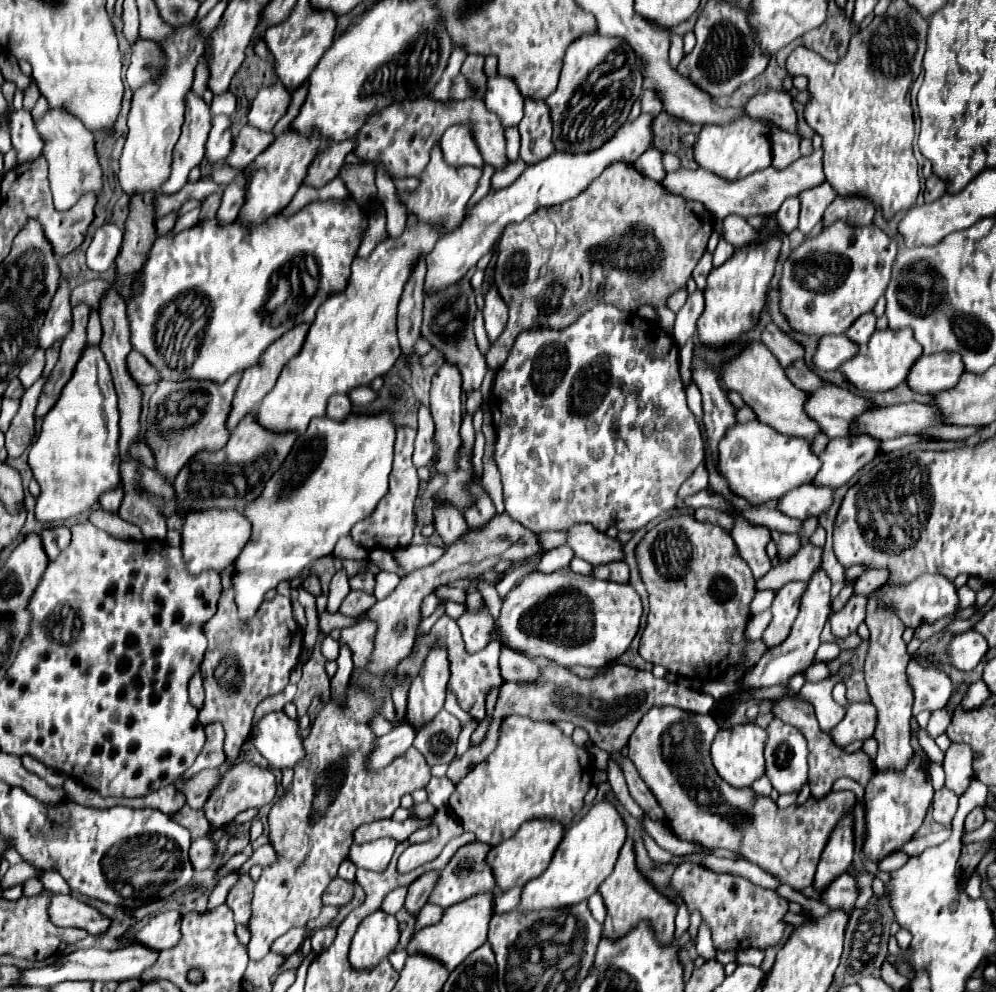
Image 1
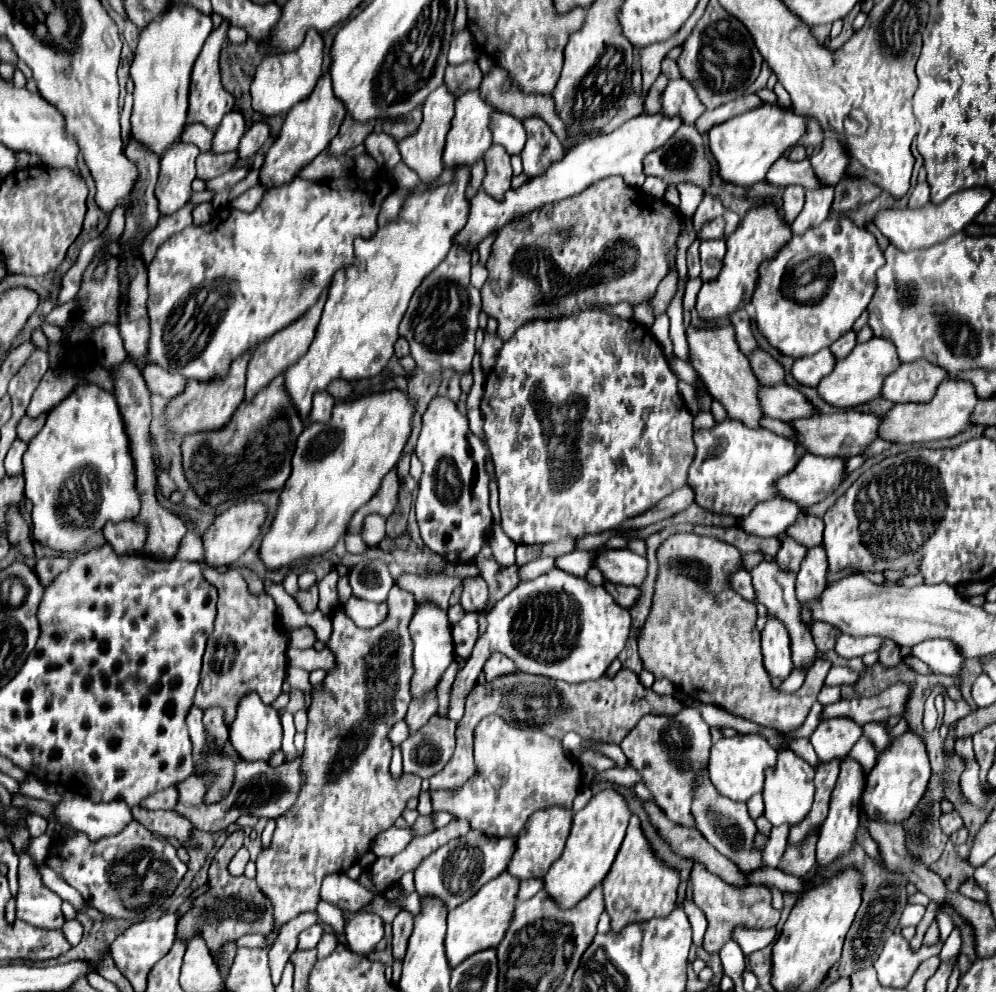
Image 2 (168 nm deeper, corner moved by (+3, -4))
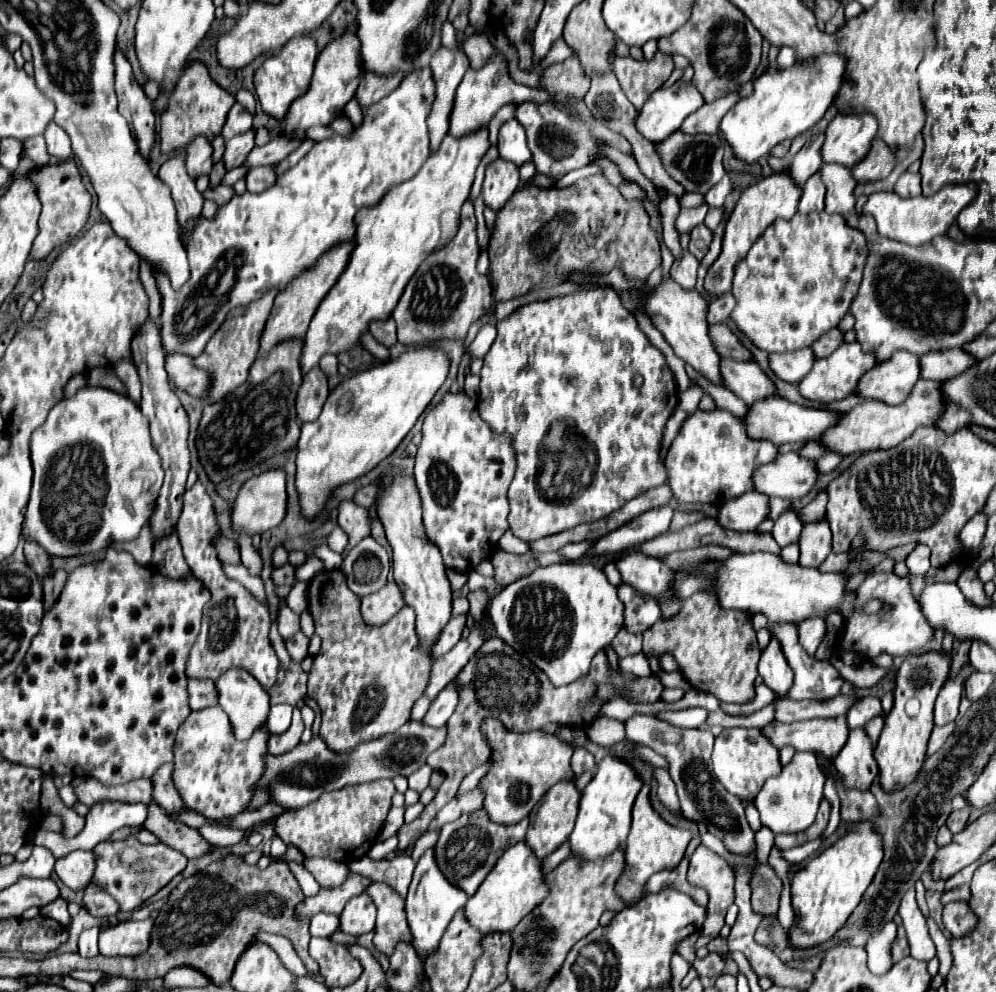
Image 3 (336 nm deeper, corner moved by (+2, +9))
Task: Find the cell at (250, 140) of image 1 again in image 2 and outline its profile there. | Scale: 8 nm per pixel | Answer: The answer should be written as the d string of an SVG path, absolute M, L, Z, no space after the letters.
M204 152L198 156L196 160L196 168L198 168L198 178L202 178L204 182L216 176L222 176L224 172L232 170L234 164L238 162L236 152L226 152L226 154L216 154L216 152Z

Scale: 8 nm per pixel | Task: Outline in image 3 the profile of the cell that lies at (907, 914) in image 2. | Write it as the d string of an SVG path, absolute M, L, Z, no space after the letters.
M914 887L905 891L905 895L901 897L899 915L903 919L910 955L922 961L929 961L936 956L936 947L929 935L926 920L921 911L917 909Z

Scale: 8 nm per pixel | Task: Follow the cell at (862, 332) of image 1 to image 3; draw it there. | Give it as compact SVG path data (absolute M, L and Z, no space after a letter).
M833 329L833 331L827 331L821 339L817 339L817 343L813 343L811 349L813 349L815 359L821 359L821 357L831 355L841 343L843 343L843 333L839 329Z

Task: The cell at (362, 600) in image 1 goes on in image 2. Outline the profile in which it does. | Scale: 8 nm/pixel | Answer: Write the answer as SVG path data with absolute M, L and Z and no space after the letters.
M352 596L346 604L342 604L342 608L346 610L346 614L352 618L352 622L360 628L372 628L376 624L380 624L386 616L386 602L376 604L376 602L366 602L360 600L356 596Z

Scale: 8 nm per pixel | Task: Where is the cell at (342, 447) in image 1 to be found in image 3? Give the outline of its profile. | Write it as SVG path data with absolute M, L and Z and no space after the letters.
M423 345L419 349L411 349L401 353L395 359L389 359L387 363L380 363L370 369L355 373L341 381L333 391L329 393L321 415L313 423L303 423L301 437L297 441L297 493L301 501L301 511L307 519L313 519L325 505L329 493L333 487L341 483L349 483L367 471L371 471L377 463L381 463L385 457L389 457L397 445L403 441L403 437L411 431L419 415L427 409L435 393L441 389L449 373L449 359L441 347Z

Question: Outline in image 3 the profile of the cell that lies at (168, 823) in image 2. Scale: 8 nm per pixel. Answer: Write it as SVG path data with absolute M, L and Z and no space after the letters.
M157 803L149 805L149 817L145 821L145 829L149 829L163 845L173 847L175 851L181 851L187 859L197 859L211 851L211 843L205 841L195 829L171 821Z

